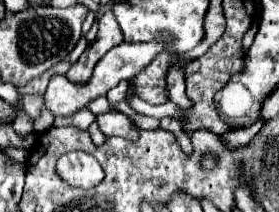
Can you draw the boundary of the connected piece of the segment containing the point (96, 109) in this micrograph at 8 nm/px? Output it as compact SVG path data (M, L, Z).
M97 97L97 99L93 99L93 101L87 103L87 109L93 111L95 115L99 115L99 113L107 113L107 111L111 111L111 105L107 103L107 97Z

